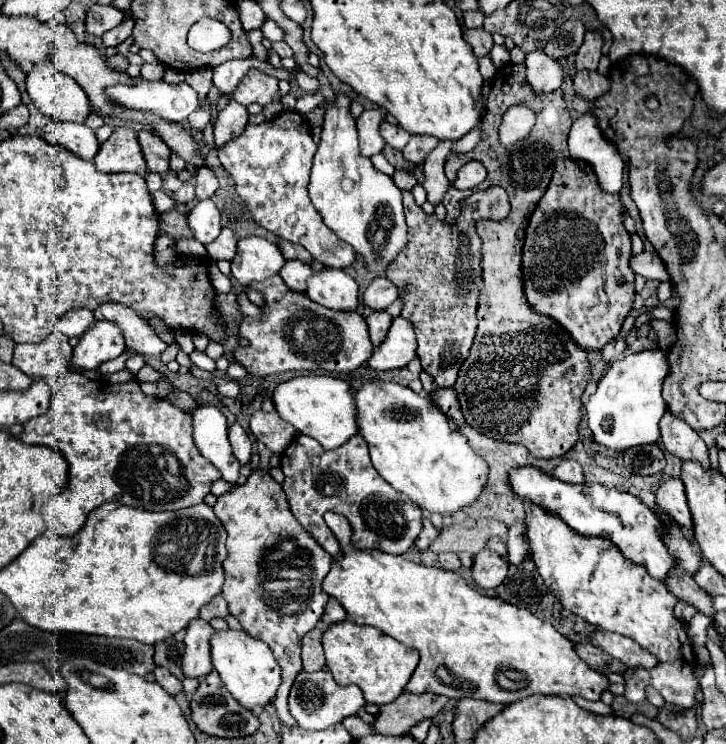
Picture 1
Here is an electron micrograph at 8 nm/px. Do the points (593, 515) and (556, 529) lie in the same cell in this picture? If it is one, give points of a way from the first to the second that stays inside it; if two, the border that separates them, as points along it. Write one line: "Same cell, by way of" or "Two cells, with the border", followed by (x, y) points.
Two cells, with the border (528, 503), (539, 504), (546, 510), (558, 514), (578, 534), (587, 537), (607, 538), (610, 539), (614, 546), (618, 547)

